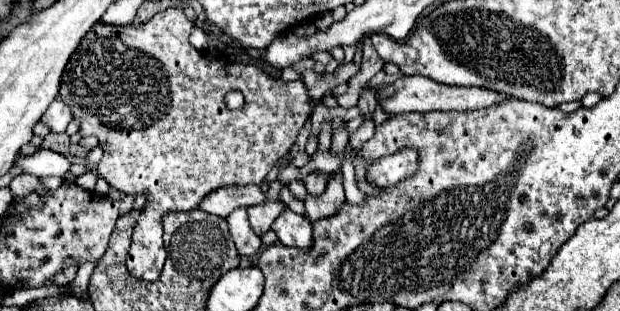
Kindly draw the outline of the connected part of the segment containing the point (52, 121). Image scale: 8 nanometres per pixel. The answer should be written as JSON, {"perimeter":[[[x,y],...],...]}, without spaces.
{"perimeter":[[[60,99],[52,101],[50,109],[48,109],[48,111],[44,113],[44,117],[42,117],[42,123],[46,123],[52,133],[64,133],[70,121],[72,121],[70,109],[68,109]]]}

